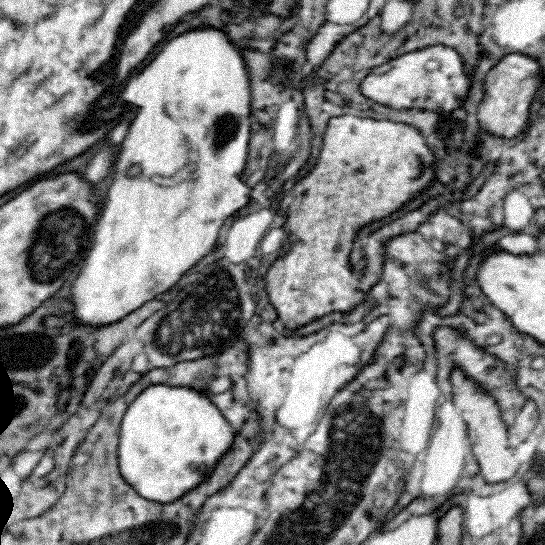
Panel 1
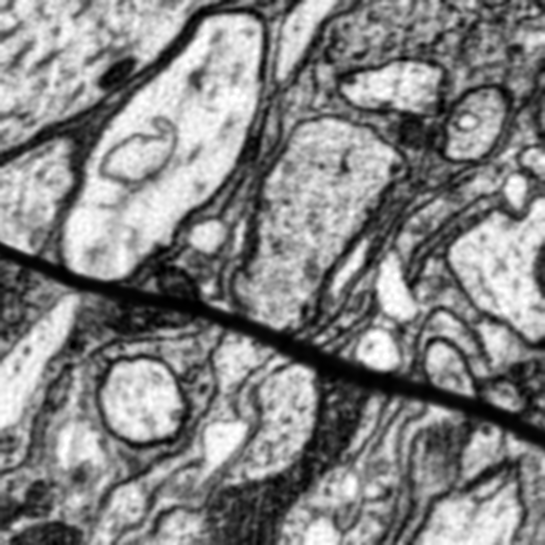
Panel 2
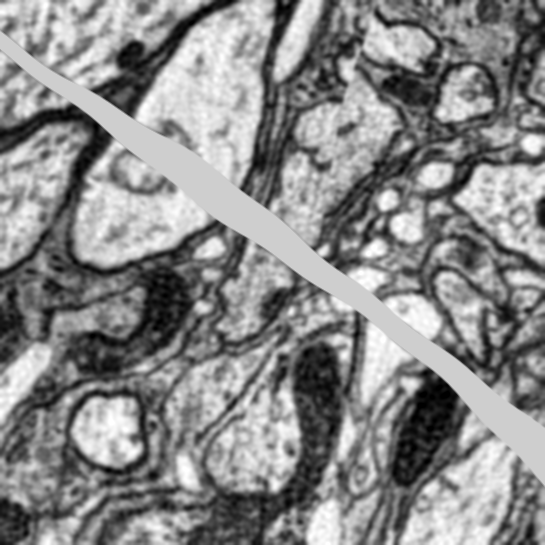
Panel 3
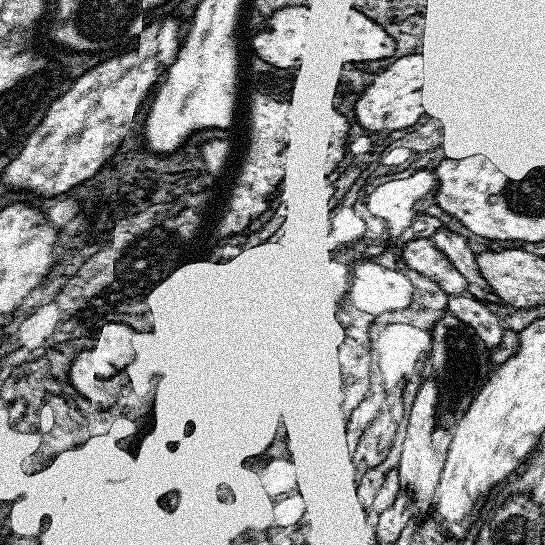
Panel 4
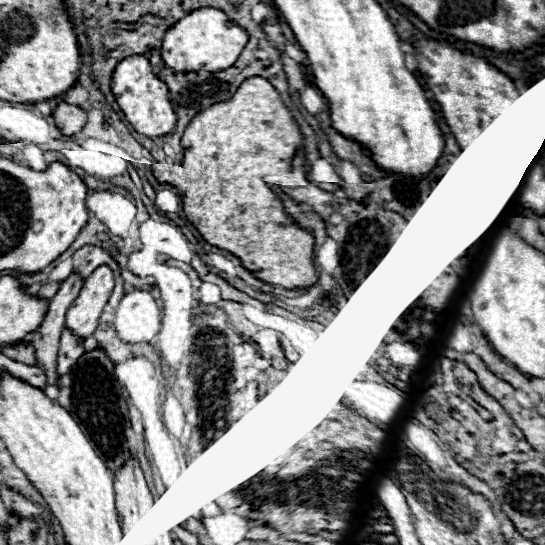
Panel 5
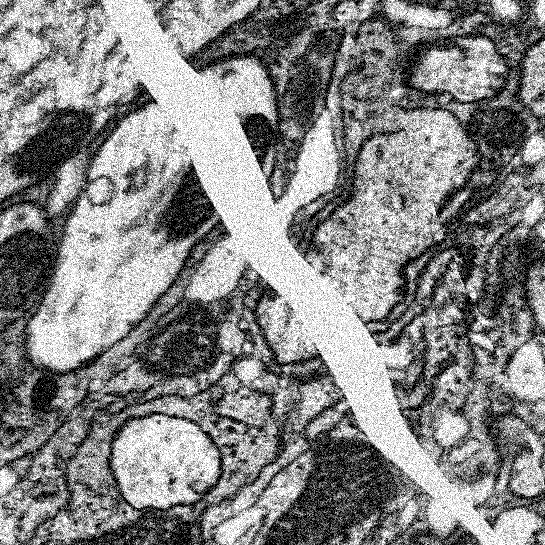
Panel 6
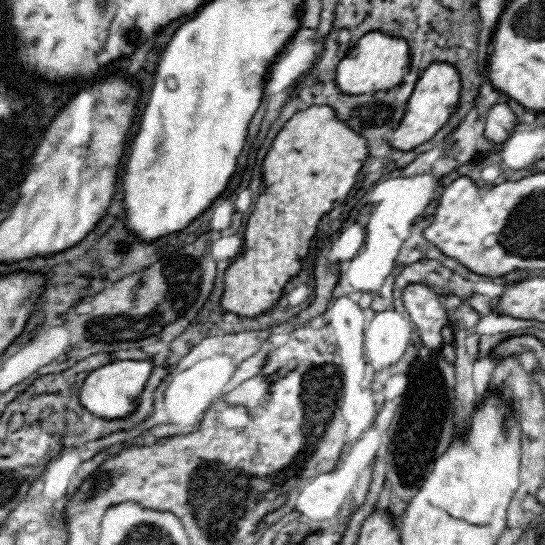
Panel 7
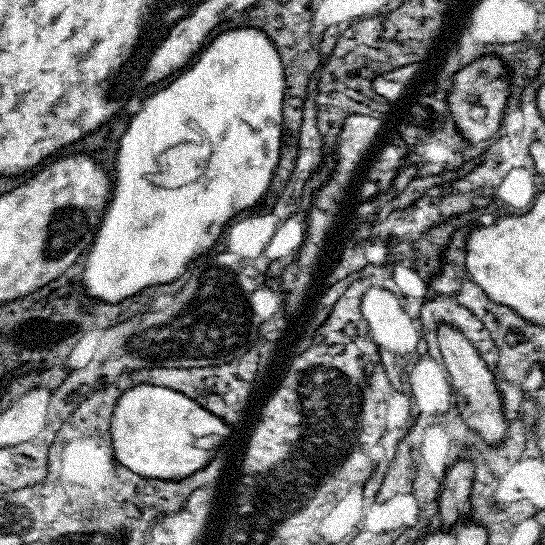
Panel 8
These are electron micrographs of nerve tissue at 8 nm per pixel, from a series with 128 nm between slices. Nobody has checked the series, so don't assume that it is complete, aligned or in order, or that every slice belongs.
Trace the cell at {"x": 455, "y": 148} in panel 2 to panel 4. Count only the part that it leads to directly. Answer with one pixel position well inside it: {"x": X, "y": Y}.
{"x": 402, "y": 93}

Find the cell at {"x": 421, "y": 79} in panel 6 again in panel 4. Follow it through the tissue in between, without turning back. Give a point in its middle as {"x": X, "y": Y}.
{"x": 300, "y": 37}

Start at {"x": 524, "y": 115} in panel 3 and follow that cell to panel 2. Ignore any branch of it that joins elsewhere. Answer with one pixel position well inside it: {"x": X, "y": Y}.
{"x": 541, "y": 163}

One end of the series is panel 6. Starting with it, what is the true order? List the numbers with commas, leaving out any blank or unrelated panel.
6, 1, 8, 2, 3, 7, 5, 4

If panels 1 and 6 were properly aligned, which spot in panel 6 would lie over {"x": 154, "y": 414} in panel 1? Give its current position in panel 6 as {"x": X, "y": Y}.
{"x": 132, "y": 428}

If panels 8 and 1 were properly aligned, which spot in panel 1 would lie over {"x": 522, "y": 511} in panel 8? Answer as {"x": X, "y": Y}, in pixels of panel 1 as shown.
{"x": 515, "y": 520}

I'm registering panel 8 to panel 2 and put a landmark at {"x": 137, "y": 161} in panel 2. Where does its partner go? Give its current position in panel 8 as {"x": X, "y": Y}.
{"x": 175, "y": 164}

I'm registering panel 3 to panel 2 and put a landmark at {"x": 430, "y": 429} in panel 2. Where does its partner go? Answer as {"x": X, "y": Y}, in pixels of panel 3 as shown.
{"x": 418, "y": 435}

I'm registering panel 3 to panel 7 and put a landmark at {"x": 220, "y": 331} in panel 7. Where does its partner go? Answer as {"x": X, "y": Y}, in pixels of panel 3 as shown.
{"x": 197, "y": 356}

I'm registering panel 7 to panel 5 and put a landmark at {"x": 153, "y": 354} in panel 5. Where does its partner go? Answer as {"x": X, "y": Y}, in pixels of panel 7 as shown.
{"x": 368, "y": 364}

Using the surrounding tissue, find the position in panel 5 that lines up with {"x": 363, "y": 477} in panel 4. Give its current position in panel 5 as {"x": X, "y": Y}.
{"x": 209, "y": 532}

